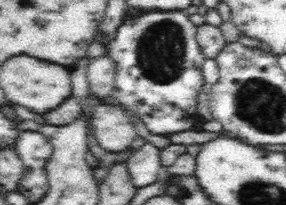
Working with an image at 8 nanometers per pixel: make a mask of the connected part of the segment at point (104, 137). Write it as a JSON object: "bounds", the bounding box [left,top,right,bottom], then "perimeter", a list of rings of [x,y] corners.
{"bounds":[90,104,137,152],"perimeter":[[[94,104],[93,114],[90,123],[94,130],[94,136],[98,145],[104,148],[106,152],[120,152],[126,150],[137,136],[134,126],[130,122],[130,113],[116,104]]]}

